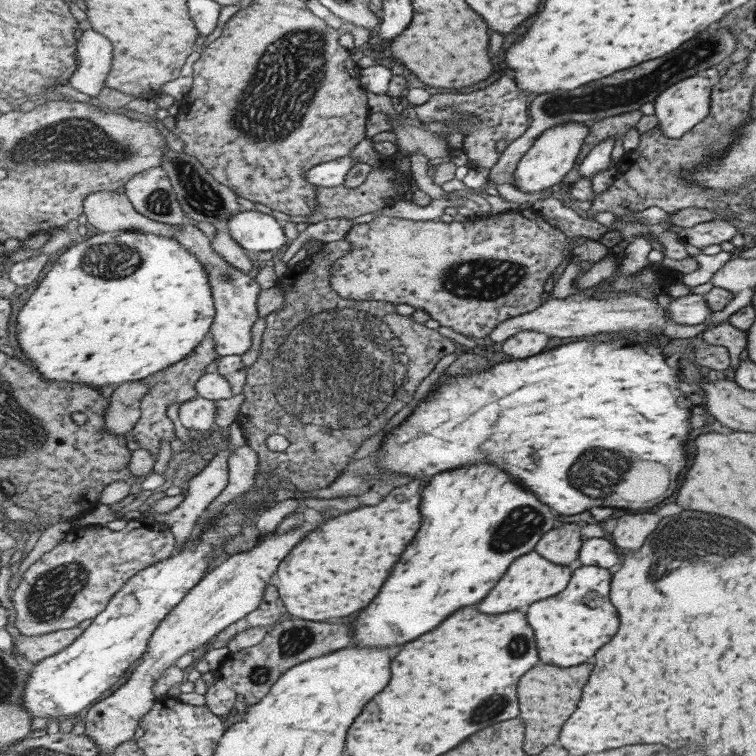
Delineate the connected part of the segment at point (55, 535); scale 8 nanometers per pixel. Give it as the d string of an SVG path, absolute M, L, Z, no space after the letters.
M57 522L47 527L42 532L33 550L29 552L27 558L17 567L17 571L15 571L9 581L9 588L16 591L30 567L66 539L71 526L70 522Z

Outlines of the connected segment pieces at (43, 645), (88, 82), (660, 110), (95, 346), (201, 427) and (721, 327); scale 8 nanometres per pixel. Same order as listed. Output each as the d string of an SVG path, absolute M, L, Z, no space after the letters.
M76 627L37 637L21 634L17 639L14 639L14 642L17 650L27 659L24 662L35 664L61 653L84 633L85 630Z
M88 29L79 38L78 57L80 67L71 84L80 93L98 98L114 70L115 46L108 36Z
M700 74L682 80L670 86L666 91L662 91L654 100L654 115L658 119L658 126L662 134L668 138L680 138L693 126L702 123L709 114L712 88L712 80Z
M133 230L99 231L71 247L53 264L17 316L18 340L47 380L123 385L144 381L184 361L212 332L216 317L210 275L177 238Z
M198 397L180 406L181 422L193 434L217 428L216 416L218 416L218 404L216 400L210 398Z
M720 323L712 330L703 332L705 345L720 345L728 349L732 358L731 367L735 371L740 362L739 354L747 346L747 332L732 326L730 323Z

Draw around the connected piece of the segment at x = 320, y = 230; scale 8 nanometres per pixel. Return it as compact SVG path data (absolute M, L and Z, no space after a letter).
M332 218L318 224L310 224L293 240L281 258L282 263L287 265L289 260L296 256L296 252L300 252L304 248L304 245L307 242L311 242L311 240L318 240L323 243L344 241L346 235L354 228L354 225L356 224L354 224L352 218Z

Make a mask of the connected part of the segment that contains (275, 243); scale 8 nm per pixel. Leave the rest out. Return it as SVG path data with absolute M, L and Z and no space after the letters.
M255 209L242 211L233 216L228 224L233 237L248 250L275 252L284 244L288 244L284 223L274 214L265 214Z

